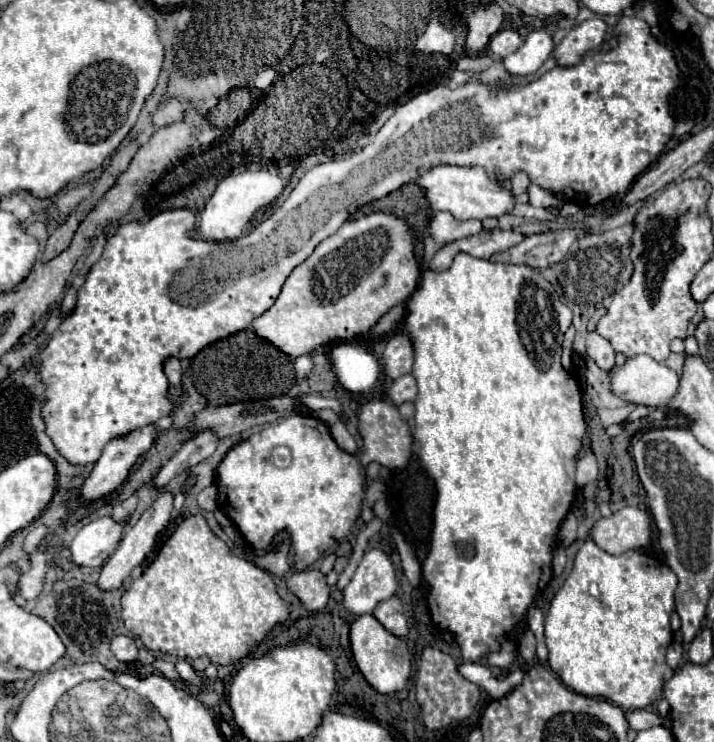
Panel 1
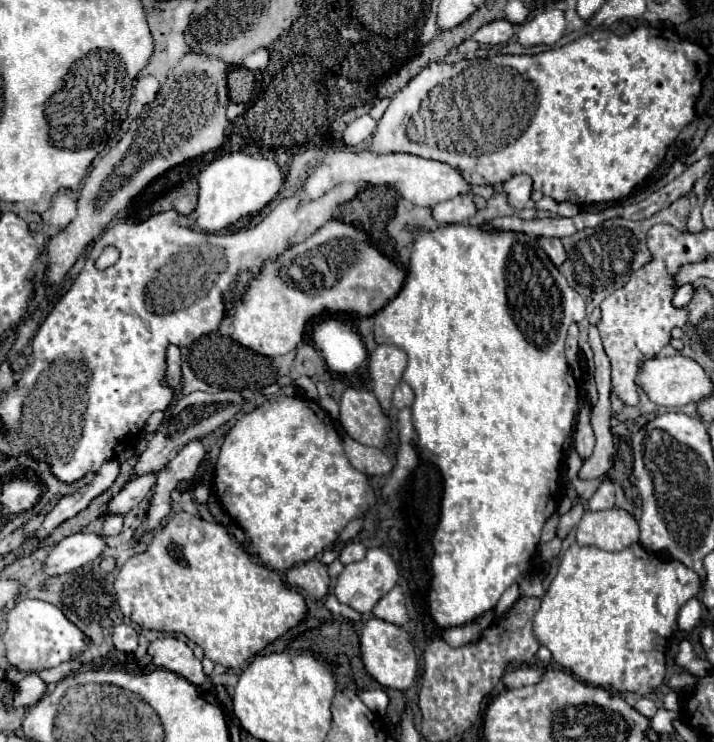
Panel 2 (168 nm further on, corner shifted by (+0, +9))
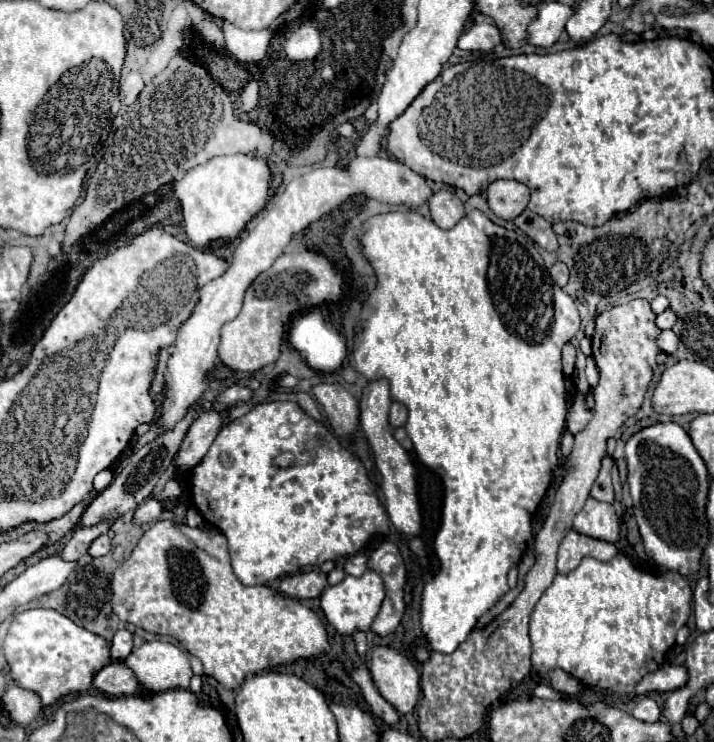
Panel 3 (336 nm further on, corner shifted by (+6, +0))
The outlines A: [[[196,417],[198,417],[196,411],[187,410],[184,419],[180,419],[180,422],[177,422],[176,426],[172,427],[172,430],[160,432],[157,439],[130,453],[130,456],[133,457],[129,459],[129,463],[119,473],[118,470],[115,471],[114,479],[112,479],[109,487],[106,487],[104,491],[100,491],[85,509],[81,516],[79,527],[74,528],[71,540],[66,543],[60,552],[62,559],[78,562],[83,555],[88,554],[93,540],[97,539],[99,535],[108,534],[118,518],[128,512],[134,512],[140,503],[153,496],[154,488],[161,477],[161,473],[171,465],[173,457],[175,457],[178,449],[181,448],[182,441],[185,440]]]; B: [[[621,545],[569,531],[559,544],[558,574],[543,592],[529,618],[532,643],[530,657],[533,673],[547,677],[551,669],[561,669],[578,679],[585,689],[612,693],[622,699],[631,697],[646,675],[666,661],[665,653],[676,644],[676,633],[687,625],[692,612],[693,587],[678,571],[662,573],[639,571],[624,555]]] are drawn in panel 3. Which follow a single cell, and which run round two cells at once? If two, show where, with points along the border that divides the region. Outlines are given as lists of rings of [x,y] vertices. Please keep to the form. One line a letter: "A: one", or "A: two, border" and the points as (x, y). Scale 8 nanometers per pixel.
A: two, border (114, 521), (102, 521), (90, 526), (79, 527)
B: two, border (621, 549), (609, 560), (599, 560), (592, 556), (585, 556), (571, 570), (558, 573)

